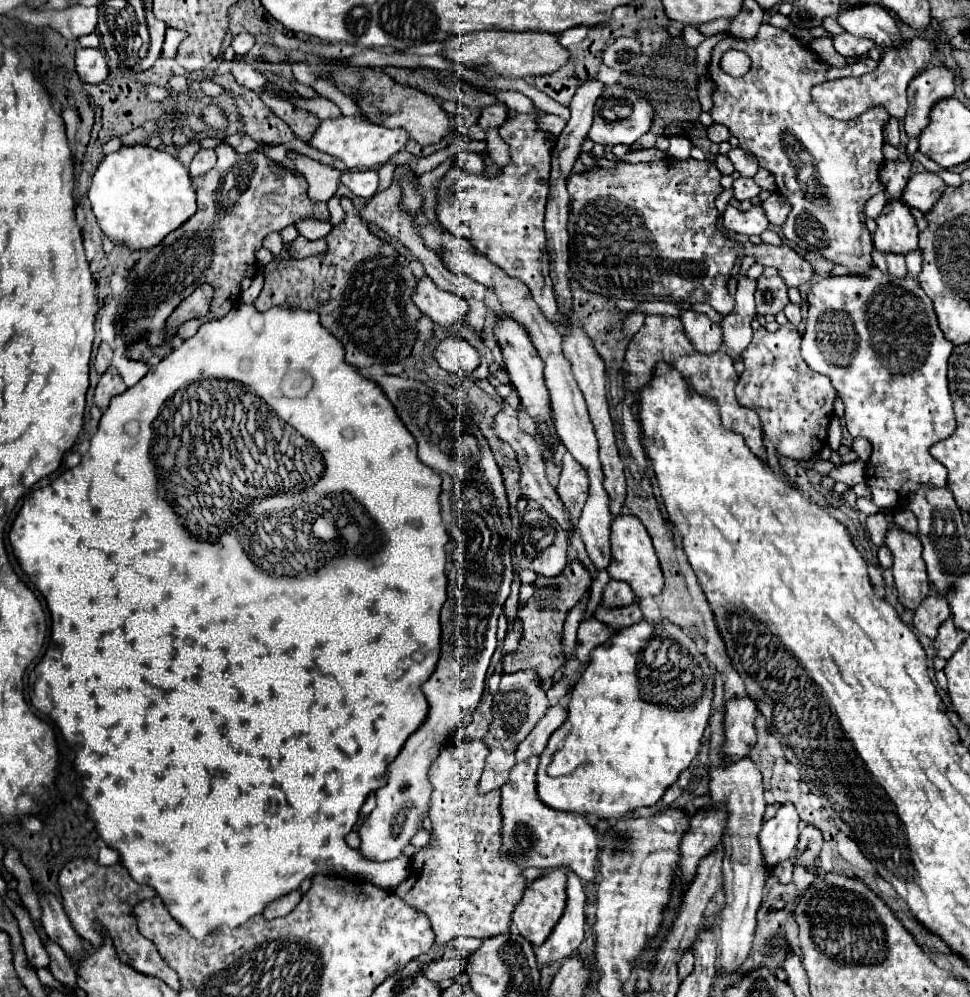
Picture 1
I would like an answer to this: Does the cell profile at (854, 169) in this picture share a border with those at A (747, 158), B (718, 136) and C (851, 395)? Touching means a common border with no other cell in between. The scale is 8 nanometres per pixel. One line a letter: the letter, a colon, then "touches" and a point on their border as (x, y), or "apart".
A: touches (750, 152)
B: touches (725, 126)
C: touches (862, 275)

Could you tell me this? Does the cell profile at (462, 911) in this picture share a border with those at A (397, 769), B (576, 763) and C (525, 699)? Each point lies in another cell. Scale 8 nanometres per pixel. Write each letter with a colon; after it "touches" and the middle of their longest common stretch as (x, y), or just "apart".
A: touches (439, 751)
B: apart
C: touches (488, 752)

